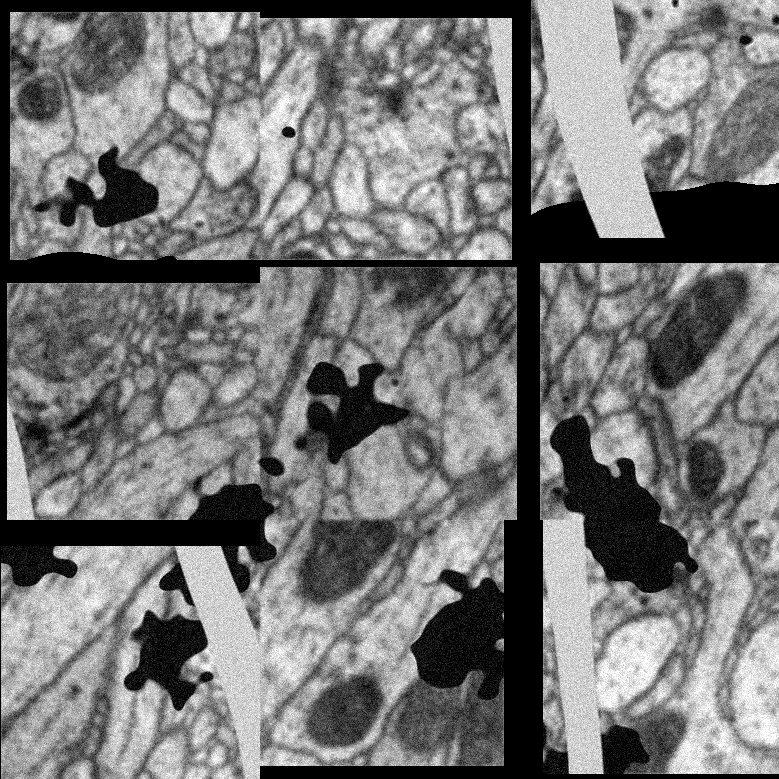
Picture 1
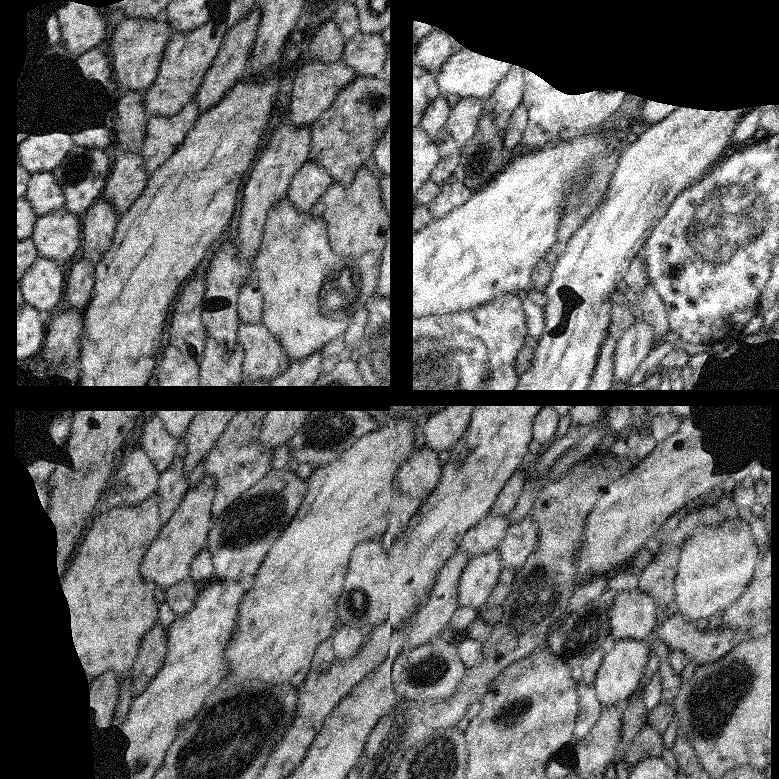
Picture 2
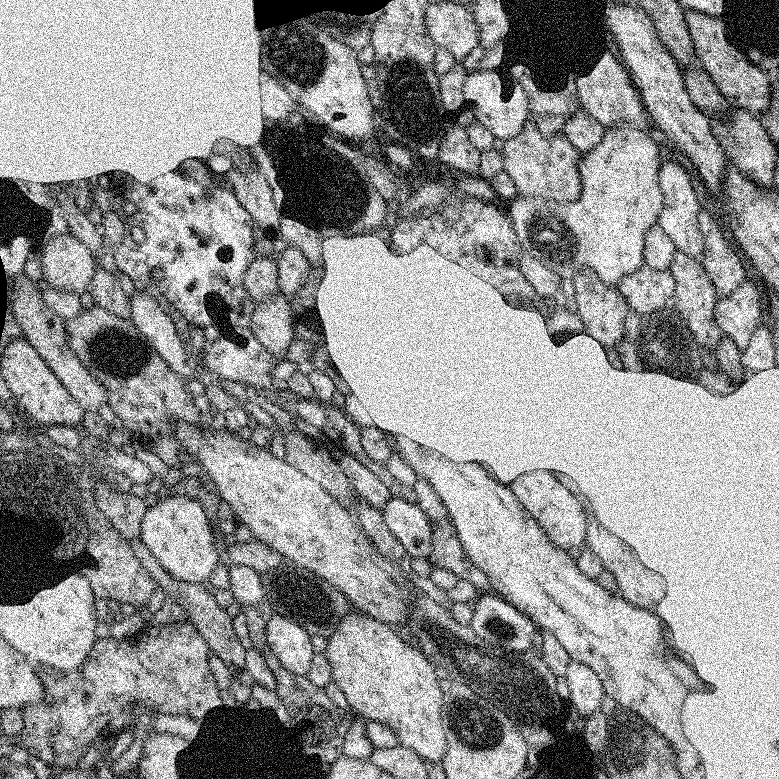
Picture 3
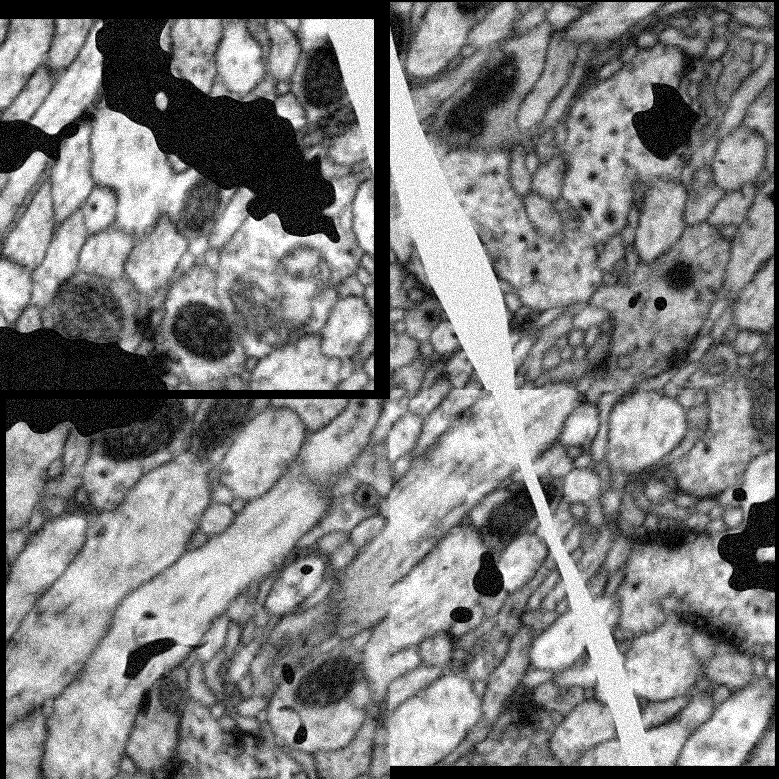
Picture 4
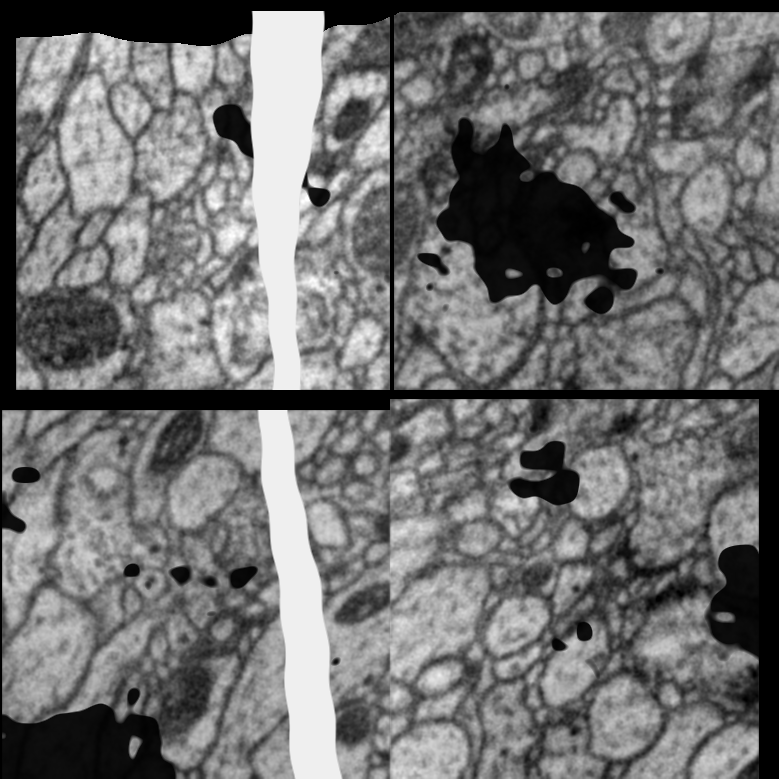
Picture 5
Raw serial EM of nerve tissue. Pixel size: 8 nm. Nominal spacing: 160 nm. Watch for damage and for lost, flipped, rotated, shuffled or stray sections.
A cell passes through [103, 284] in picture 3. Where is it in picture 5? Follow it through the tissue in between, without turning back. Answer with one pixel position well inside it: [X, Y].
[670, 219]

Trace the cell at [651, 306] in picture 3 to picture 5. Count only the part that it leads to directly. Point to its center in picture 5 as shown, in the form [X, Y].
[87, 268]

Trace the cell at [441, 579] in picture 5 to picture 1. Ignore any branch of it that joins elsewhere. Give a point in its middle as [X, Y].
[118, 77]

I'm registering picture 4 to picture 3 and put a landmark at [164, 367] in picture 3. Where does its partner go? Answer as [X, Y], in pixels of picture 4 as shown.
[648, 285]

